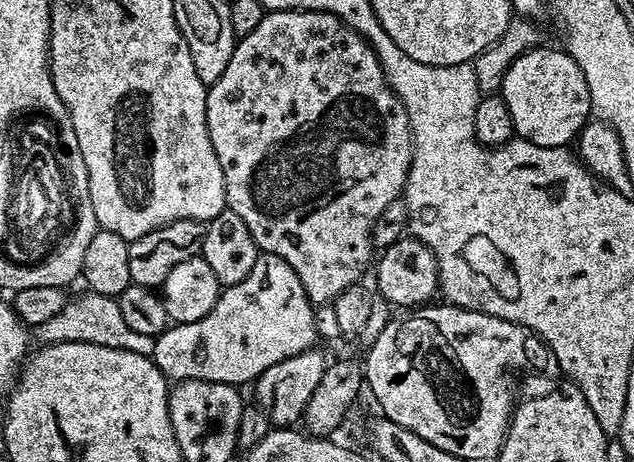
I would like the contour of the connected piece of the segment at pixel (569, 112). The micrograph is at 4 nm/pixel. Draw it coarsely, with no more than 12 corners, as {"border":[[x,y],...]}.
{"border":[[565,49],[512,61],[500,94],[515,136],[573,144],[592,115]]}

